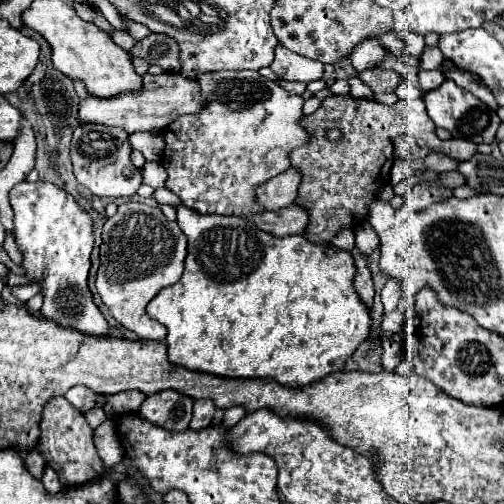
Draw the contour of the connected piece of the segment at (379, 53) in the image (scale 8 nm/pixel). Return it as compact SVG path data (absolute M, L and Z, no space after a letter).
M374 37L370 41L362 41L362 45L358 45L358 49L354 49L354 53L350 55L350 61L352 61L354 69L360 73L360 71L382 65L386 53L388 53L388 49L380 43L380 39Z

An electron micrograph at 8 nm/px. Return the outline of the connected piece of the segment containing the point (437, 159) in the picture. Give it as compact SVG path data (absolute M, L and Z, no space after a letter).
M430 153L426 155L426 165L430 171L436 173L444 173L444 171L452 171L458 167L458 161L454 161L452 157L444 155L444 153Z

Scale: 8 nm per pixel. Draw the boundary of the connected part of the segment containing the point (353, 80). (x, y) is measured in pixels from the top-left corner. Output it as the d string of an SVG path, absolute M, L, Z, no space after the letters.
M351 77L347 81L350 85L350 95L352 97L370 99L370 88L358 77Z

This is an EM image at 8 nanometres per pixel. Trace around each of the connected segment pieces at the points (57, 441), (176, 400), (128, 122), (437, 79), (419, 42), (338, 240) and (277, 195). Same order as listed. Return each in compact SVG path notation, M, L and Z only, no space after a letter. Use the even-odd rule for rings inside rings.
M54 397L52 401L48 401L40 429L42 429L42 435L38 441L38 451L44 453L46 463L58 473L58 479L64 487L84 485L104 473L102 459L98 457L92 441L94 429L86 423L82 411L72 407L64 397Z
M172 389L166 393L156 393L154 397L146 397L140 405L138 415L158 425L166 431L184 431L192 419L192 403L190 397L182 397Z
M162 73L162 75L144 75L144 87L136 93L124 93L112 99L86 97L80 101L80 121L98 121L110 127L122 127L128 133L136 131L162 131L180 115L194 115L206 107L206 101L200 95L198 81L190 81L180 73Z
M436 69L436 71L420 71L420 73L418 73L418 79L420 79L422 91L426 93L426 91L432 91L432 89L436 89L436 87L442 85L444 73L438 71L438 69Z
M406 31L406 53L410 53L410 55L416 55L416 57L420 57L422 55L422 51L424 51L424 37L422 35L418 35L416 31L412 33L412 31Z
M342 229L342 231L338 231L338 233L332 237L330 243L332 243L334 247L338 247L338 249L352 251L352 247L354 247L354 231L352 231L352 229Z
M290 167L288 171L280 173L278 177L266 181L266 185L258 187L258 201L270 211L292 205L298 197L300 179L302 179L300 171Z

